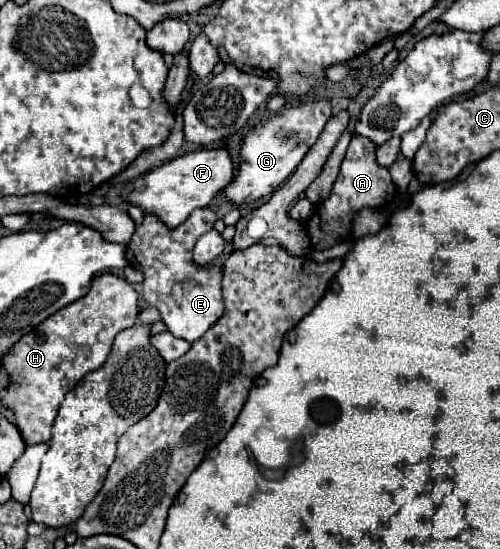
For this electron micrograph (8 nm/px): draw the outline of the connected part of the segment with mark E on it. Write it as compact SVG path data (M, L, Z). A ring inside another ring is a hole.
M198 208L176 228L168 228L156 214L144 214L144 220L136 226L132 240L126 246L126 260L132 268L144 274L144 302L160 310L166 328L186 342L198 340L224 310L222 304L222 268L200 266L192 258L196 240L214 228L218 220L210 208Z

